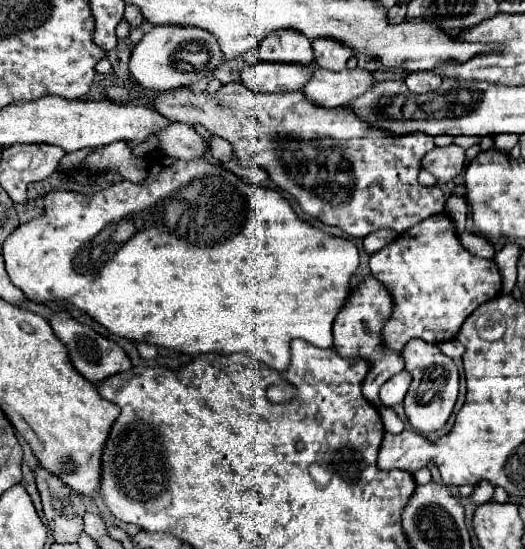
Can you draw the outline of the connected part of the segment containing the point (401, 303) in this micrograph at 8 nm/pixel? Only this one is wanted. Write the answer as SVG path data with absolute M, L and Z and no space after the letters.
M445 215L429 217L401 233L395 243L371 255L369 267L373 277L389 289L395 301L393 315L383 329L387 345L395 351L401 351L413 337L431 343L453 339L463 321L479 305L497 297L501 289L495 263L465 251L457 239L453 221Z

